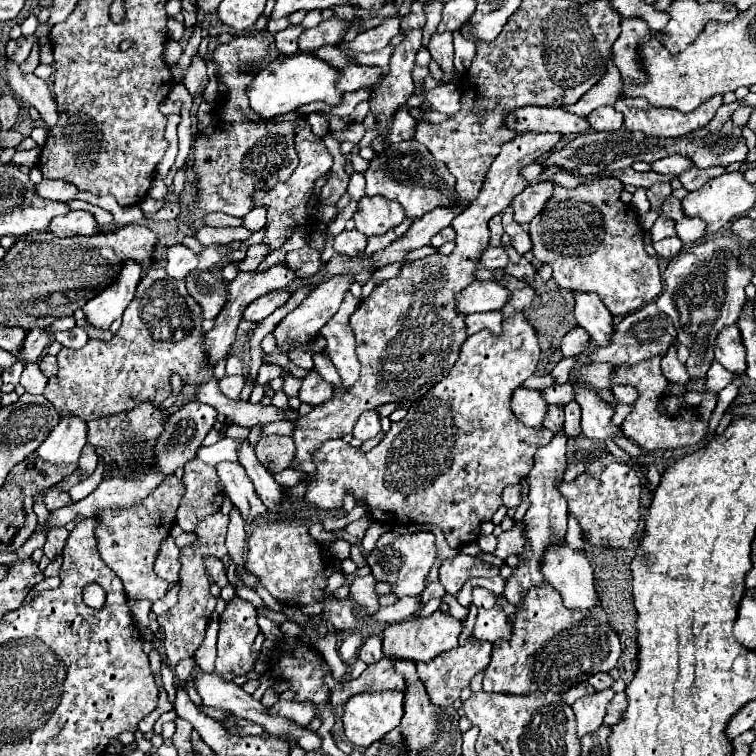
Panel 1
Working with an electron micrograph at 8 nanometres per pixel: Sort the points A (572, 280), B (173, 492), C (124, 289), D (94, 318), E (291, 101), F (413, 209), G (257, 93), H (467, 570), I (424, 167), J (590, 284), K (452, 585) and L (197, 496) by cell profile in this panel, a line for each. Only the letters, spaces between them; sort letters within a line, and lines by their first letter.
A J
B
C D
E G
F I
H K
L

